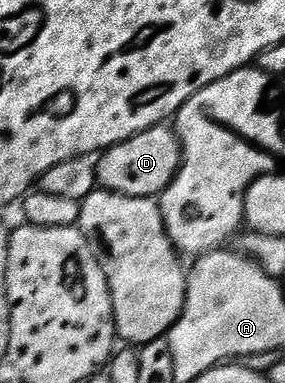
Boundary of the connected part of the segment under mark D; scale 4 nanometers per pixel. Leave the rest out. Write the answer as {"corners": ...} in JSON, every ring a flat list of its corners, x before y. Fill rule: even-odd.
{"corners":[[161,123,105,149,95,160,95,182,105,192,133,198,158,198,171,185,182,162,183,148,179,144,179,135,174,127]]}

